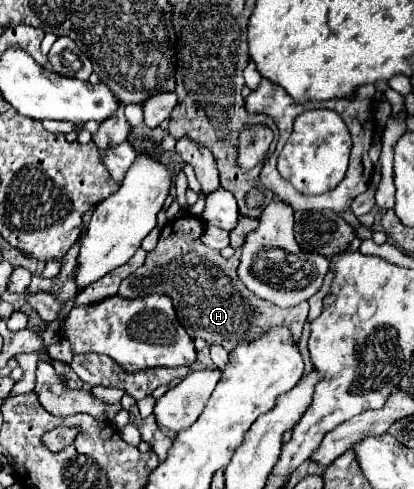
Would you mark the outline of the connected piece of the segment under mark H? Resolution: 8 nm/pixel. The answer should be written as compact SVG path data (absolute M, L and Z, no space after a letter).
M183 215L169 221L159 237L153 251L147 253L145 263L131 273L119 287L123 297L143 297L147 293L167 293L173 297L179 323L185 331L197 339L205 339L209 345L221 345L225 351L235 349L235 345L251 343L259 339L273 327L287 327L295 341L299 341L303 325L307 321L309 303L303 301L295 307L281 309L255 297L237 277L235 261L221 257L217 249L203 245L201 235L205 231L205 221L201 217Z

